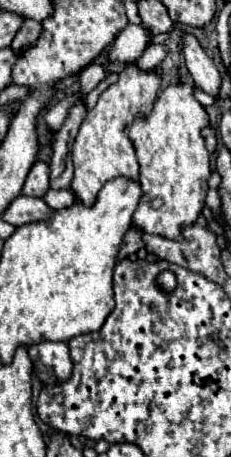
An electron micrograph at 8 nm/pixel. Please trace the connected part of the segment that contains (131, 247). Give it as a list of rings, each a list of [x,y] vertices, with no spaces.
[[[132,227],[126,237],[124,237],[124,243],[122,243],[122,249],[120,249],[120,259],[136,253],[138,249],[144,247],[144,239],[142,239],[142,231],[138,227]]]

